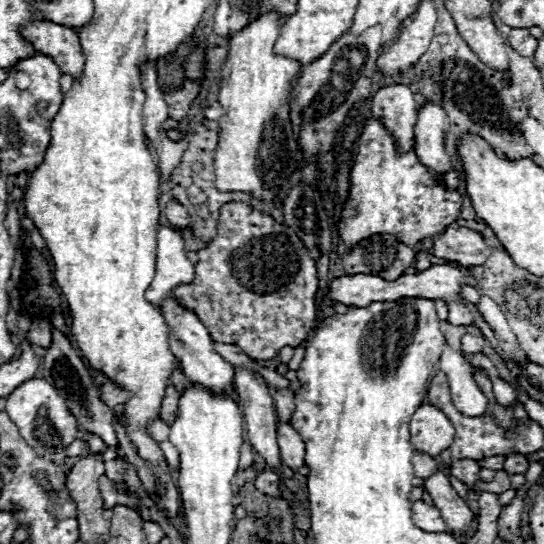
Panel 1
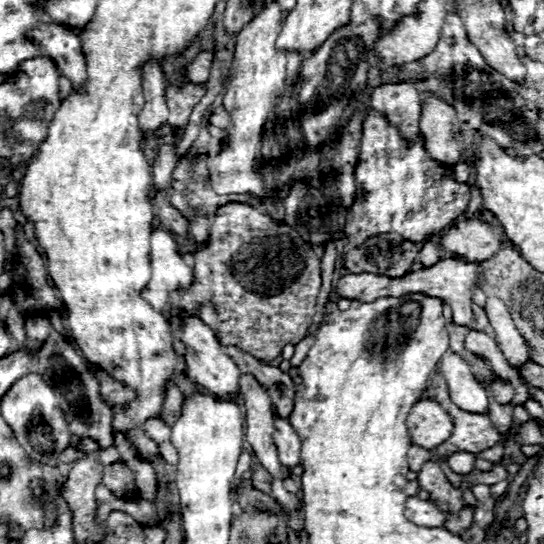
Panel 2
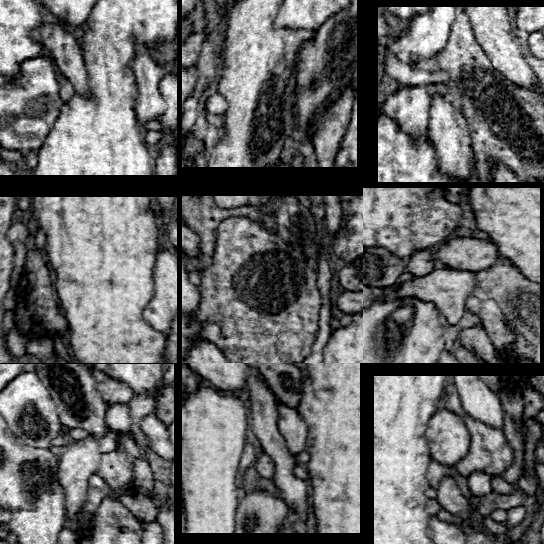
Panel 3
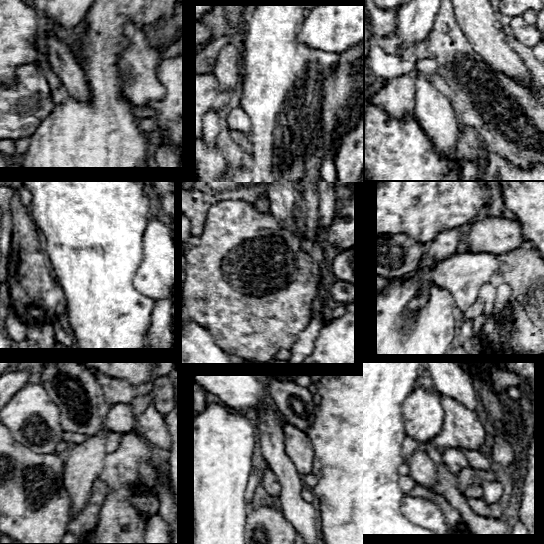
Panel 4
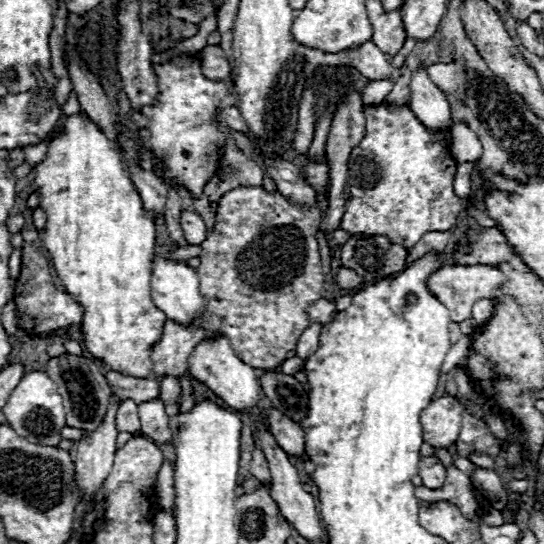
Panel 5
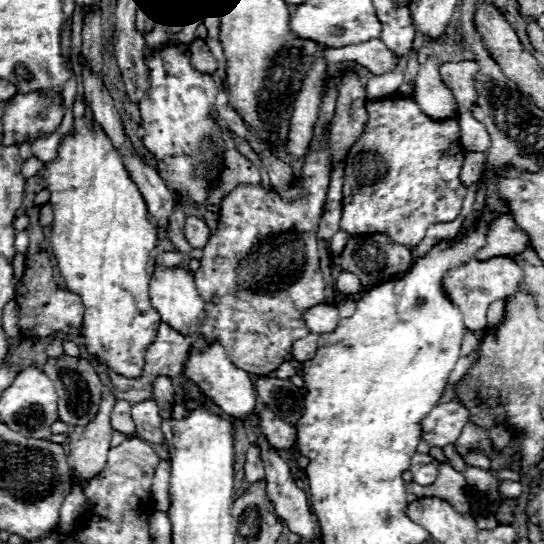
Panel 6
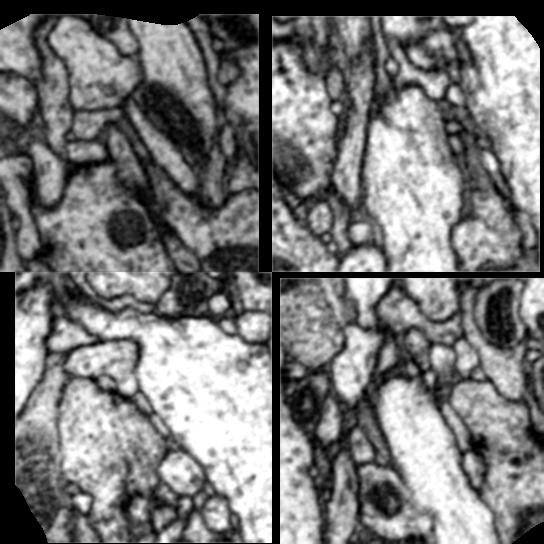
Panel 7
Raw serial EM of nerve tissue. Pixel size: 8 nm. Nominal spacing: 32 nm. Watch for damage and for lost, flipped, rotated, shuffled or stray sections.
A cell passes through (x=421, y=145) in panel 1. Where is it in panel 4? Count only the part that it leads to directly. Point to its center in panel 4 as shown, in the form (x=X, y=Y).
(x=435, y=112)

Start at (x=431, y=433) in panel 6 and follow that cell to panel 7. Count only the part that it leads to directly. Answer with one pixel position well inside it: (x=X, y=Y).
(x=182, y=474)

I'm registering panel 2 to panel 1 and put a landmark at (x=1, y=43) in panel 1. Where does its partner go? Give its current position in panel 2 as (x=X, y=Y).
(x=1, y=44)

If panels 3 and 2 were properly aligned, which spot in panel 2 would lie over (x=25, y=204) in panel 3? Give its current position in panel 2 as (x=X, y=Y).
(x=13, y=191)

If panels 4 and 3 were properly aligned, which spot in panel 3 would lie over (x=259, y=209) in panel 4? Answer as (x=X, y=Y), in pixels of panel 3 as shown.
(x=266, y=221)

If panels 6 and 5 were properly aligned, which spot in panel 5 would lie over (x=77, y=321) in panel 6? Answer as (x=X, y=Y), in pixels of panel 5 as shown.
(x=78, y=320)

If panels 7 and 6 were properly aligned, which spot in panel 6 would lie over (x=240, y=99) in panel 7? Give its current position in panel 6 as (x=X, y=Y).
(x=206, y=90)

